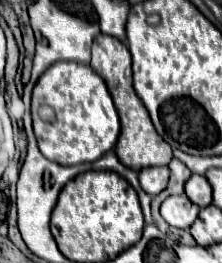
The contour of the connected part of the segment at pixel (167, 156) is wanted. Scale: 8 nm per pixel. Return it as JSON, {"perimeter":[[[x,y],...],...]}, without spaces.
{"perimeter":[[[98,34],[94,38],[90,66],[108,84],[108,90],[110,90],[114,104],[116,104],[116,110],[120,114],[122,130],[120,130],[118,142],[114,146],[114,152],[120,158],[120,162],[130,166],[132,170],[142,170],[142,168],[148,168],[148,166],[166,166],[172,160],[172,148],[170,148],[170,144],[166,144],[158,136],[156,128],[152,126],[150,116],[148,116],[148,110],[144,108],[144,104],[140,102],[140,98],[136,96],[136,92],[132,88],[132,58],[130,58],[128,46],[114,36]]]}

